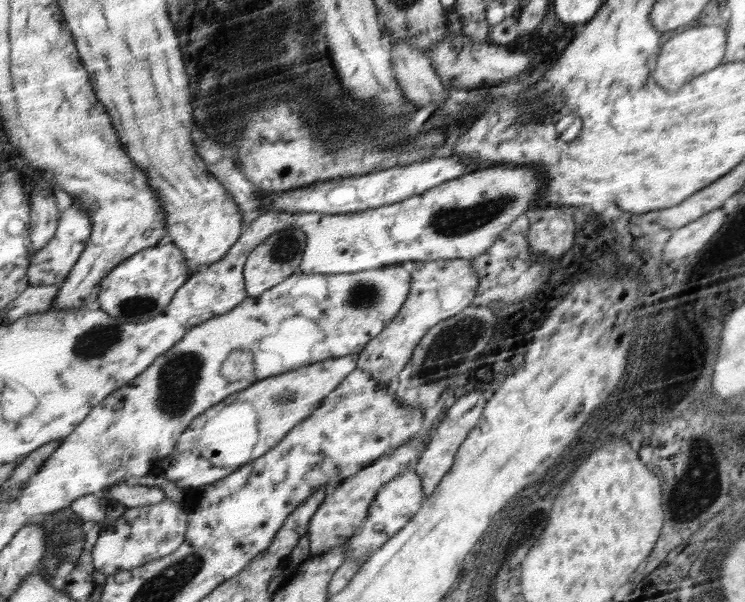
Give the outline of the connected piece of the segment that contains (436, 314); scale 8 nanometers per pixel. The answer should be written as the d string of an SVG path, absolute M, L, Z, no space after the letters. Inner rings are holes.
M471 259L414 261L408 299L386 330L367 344L359 354L358 368L368 372L382 386L395 385L396 376L407 366L429 328L451 319L470 306L479 289L479 276Z

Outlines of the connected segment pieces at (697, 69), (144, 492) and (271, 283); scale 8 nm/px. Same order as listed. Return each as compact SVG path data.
M696 24L692 30L680 32L676 36L667 36L660 52L659 63L656 65L656 72L652 72L656 84L664 84L664 88L672 88L672 92L678 92L686 82L692 78L714 70L716 66L724 64L724 56L727 52L728 27L722 24Z
M135 482L120 483L104 492L106 498L116 499L128 507L143 507L164 502L166 492L157 486L142 486Z
M288 228L278 231L264 239L258 247L248 255L244 274L246 276L247 297L263 295L264 292L271 290L276 285L287 280L291 275L299 270L302 252L307 247L307 236L297 228Z

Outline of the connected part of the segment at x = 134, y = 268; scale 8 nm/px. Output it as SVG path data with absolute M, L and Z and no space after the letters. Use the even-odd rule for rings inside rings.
M170 242L163 246L152 246L124 260L104 280L97 306L114 317L136 324L162 315L172 303L176 292L187 282L188 268L184 262L184 253L178 245Z

